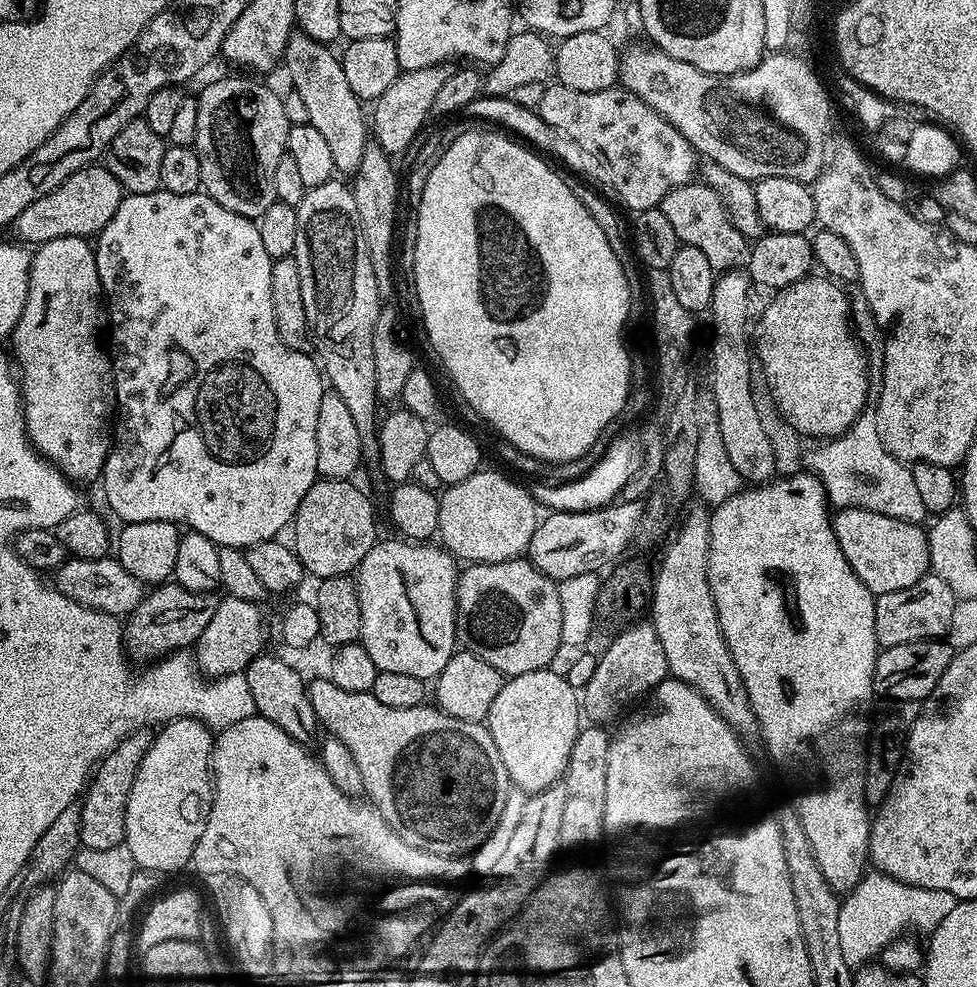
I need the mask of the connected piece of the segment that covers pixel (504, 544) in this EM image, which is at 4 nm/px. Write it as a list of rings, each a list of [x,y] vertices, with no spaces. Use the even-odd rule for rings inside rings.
[[[478,470],[470,478],[443,489],[438,510],[439,543],[460,562],[493,564],[515,560],[527,553],[538,523],[538,505],[525,485],[507,480],[500,472],[484,471]]]

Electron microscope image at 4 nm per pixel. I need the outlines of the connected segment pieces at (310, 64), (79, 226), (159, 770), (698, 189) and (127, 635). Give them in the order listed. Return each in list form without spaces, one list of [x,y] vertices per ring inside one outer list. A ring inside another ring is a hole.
[[[296,30],[286,42],[286,50],[282,61],[288,67],[288,76],[292,79],[291,87],[302,98],[306,111],[310,113],[308,123],[319,130],[330,146],[330,154],[334,158],[336,172],[354,174],[362,160],[364,147],[370,140],[370,124],[363,112],[362,102],[350,90],[350,82],[346,82],[346,74],[340,65],[340,56],[332,53],[327,44],[310,38],[310,34]]]
[[[89,166],[70,174],[66,182],[50,190],[50,194],[38,198],[38,202],[30,202],[30,206],[26,206],[22,214],[18,214],[14,231],[28,246],[39,246],[63,236],[92,238],[107,226],[110,218],[114,218],[114,210],[118,210],[125,195],[118,178],[114,178],[114,174],[110,174],[107,167]]]
[[[191,718],[170,720],[157,732],[160,733],[151,737],[148,753],[138,766],[136,781],[130,790],[124,838],[134,862],[141,869],[171,874],[179,868],[187,869],[191,865],[192,855],[198,846],[198,838],[202,838],[204,823],[207,822],[208,812],[212,808],[214,789],[210,761],[214,736],[202,721]]]
[[[689,182],[670,190],[666,198],[659,204],[662,214],[666,214],[670,226],[674,226],[674,234],[678,234],[681,244],[698,246],[702,254],[706,254],[712,269],[717,272],[729,272],[731,268],[744,268],[748,263],[750,241],[730,222],[718,194],[710,190],[703,182]]]
[[[165,582],[153,587],[149,594],[141,595],[135,609],[127,614],[122,624],[122,643],[129,657],[147,662],[159,662],[181,650],[195,645],[214,618],[218,600],[211,592],[191,592],[175,582]]]

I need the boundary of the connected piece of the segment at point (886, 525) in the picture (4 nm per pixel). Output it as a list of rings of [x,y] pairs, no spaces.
[[[842,508],[832,516],[832,529],[846,562],[875,597],[890,594],[890,590],[906,590],[929,575],[928,533],[920,524],[861,508]]]

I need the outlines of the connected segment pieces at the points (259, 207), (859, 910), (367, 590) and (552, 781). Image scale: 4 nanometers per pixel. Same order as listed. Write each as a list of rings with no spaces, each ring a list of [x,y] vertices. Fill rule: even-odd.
[[[228,76],[225,80],[212,80],[196,96],[198,102],[198,134],[195,150],[198,166],[202,166],[202,188],[226,210],[249,218],[259,218],[271,204],[277,203],[274,190],[274,173],[278,158],[288,150],[288,129],[283,99],[275,96],[264,84],[256,80],[243,80],[240,76]]]
[[[869,871],[840,902],[838,938],[842,946],[842,958],[846,958],[846,962],[853,966],[863,965],[871,961],[880,949],[887,948],[905,930],[937,928],[942,918],[954,910],[956,903],[956,896],[946,890],[915,888],[885,876],[882,872]]]
[[[403,538],[395,539],[381,539],[376,543],[366,554],[366,558],[362,558],[360,567],[355,573],[356,589],[358,590],[358,598],[362,606],[362,630],[360,631],[359,643],[363,644],[366,654],[370,654],[377,672],[410,674],[413,678],[432,682],[440,675],[440,671],[446,666],[446,662],[450,662],[453,652],[457,651],[458,648],[458,637],[456,635],[456,581],[458,579],[458,564],[443,547],[435,546],[436,548],[431,548],[433,545],[428,542],[409,542]]]
[[[551,667],[539,668],[530,674],[505,679],[488,711],[486,727],[494,738],[494,746],[498,746],[498,754],[502,754],[502,766],[506,766],[509,781],[525,794],[544,792],[563,781],[570,750],[574,750],[574,738],[578,738],[582,727],[582,704],[577,689],[570,686],[567,675],[560,673],[559,676],[552,671]]]

